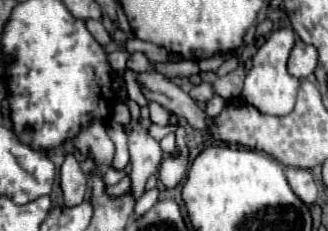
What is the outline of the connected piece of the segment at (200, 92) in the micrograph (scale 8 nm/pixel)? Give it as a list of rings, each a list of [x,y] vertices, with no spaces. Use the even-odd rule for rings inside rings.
[[[202,82],[199,85],[193,86],[189,95],[196,102],[207,102],[214,96],[212,86],[208,86],[208,83]]]

